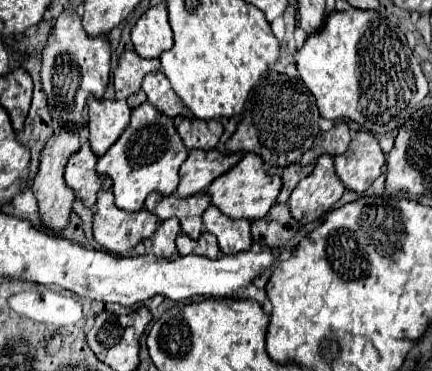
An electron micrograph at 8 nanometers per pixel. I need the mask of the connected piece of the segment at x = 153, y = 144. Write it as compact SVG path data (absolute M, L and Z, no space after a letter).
M149 103L139 105L131 113L131 123L117 139L117 143L97 161L97 171L113 179L115 205L123 211L139 211L145 205L149 193L159 191L163 195L175 193L179 185L179 165L187 159L187 149L173 127L173 119L161 115Z

